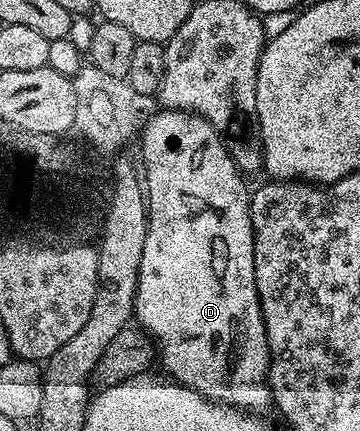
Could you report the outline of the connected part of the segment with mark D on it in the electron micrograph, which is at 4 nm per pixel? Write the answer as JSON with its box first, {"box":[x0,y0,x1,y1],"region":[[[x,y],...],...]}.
{"box":[133,110,273,414],"region":[[[161,110],[158,113],[158,116],[150,118],[149,125],[147,125],[147,120],[139,132],[139,135],[141,134],[141,160],[145,163],[143,188],[147,193],[149,229],[147,238],[143,242],[143,258],[137,279],[137,297],[133,303],[136,323],[155,341],[156,347],[159,349],[159,364],[161,360],[162,366],[165,367],[164,375],[166,377],[195,390],[200,396],[205,396],[211,401],[227,404],[230,408],[239,408],[254,414],[264,413],[264,408],[268,409],[272,405],[273,396],[269,392],[267,383],[269,378],[267,330],[263,322],[261,300],[257,297],[257,283],[255,282],[255,250],[253,249],[253,227],[249,213],[251,188],[245,185],[246,177],[226,150],[222,133],[218,132],[215,126],[211,126],[209,120],[203,116],[195,116],[192,112]]]}

